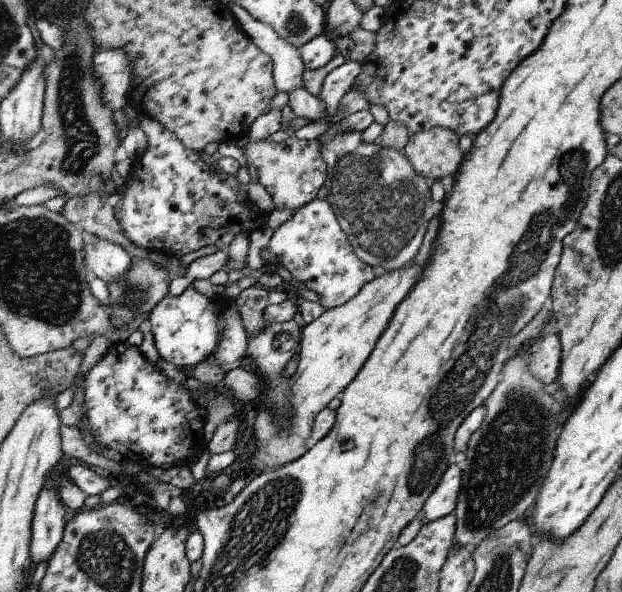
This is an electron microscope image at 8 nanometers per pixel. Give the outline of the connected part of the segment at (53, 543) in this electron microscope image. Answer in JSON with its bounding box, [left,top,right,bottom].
[31,488,66,564]

